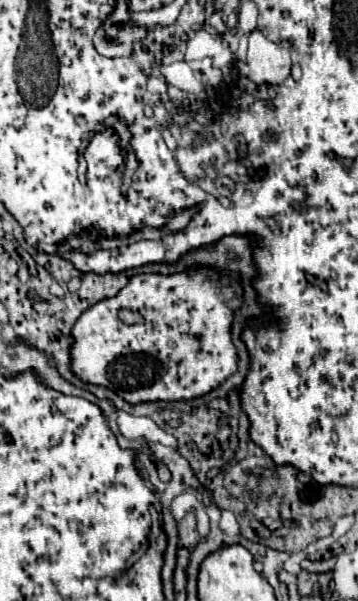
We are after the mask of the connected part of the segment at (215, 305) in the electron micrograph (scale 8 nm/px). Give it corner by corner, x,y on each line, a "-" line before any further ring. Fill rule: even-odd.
201,271
177,275
135,275
127,287
115,297
103,299
89,307
73,325
71,337
71,371
91,385
113,389
131,405
145,401
187,401
219,387
237,367
237,353
229,337
233,311
241,305
239,299
223,301
215,297
215,287
-
129,309
141,315
139,323
127,325
117,313

